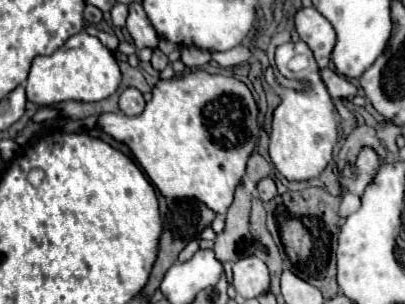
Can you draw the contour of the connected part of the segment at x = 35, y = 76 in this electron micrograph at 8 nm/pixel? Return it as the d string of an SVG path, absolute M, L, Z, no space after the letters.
M77 33L69 37L53 55L35 57L25 89L27 99L35 105L55 105L65 101L95 103L111 97L121 85L121 69L113 53L93 35Z

